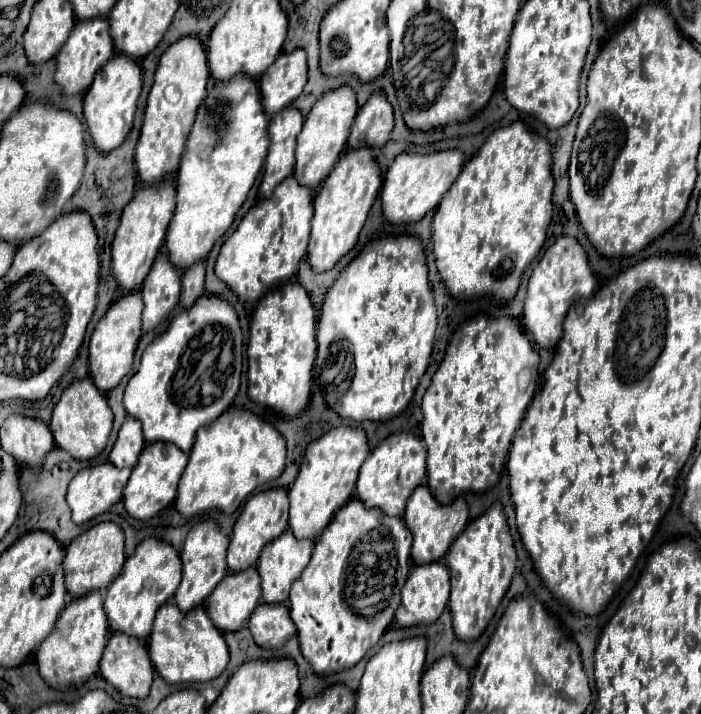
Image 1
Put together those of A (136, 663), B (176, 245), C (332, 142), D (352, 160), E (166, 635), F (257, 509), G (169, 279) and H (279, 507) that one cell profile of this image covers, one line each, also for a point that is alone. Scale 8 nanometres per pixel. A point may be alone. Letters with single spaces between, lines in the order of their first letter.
A
B
C
D
E
F H
G

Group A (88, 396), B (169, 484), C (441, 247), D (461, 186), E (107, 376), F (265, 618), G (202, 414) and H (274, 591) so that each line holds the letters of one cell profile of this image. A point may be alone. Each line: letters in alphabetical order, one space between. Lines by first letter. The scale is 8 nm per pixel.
A
B
C D
E
F
G
H

